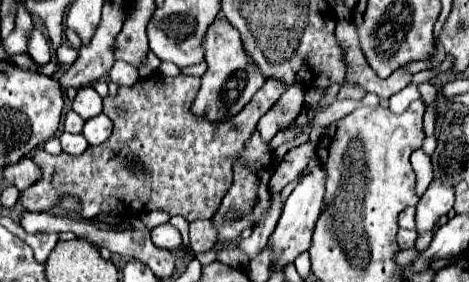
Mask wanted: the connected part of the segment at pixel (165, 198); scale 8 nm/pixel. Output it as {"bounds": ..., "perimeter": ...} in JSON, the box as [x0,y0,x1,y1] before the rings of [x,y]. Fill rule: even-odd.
{"bounds":[20,74,284,222],"perimeter":[[[156,74],[150,78],[138,80],[132,88],[118,88],[116,96],[104,98],[104,114],[114,122],[112,136],[100,146],[90,146],[80,156],[68,156],[64,152],[58,156],[50,156],[44,150],[38,150],[32,158],[42,168],[42,180],[22,192],[20,204],[30,212],[44,212],[56,204],[60,194],[74,194],[82,202],[80,216],[88,218],[88,220],[92,220],[100,212],[112,210],[112,208],[124,210],[126,216],[142,214],[142,212],[150,212],[150,210],[164,210],[170,216],[180,214],[188,222],[198,220],[198,218],[212,218],[224,198],[224,192],[228,192],[228,188],[232,186],[230,162],[232,162],[234,154],[244,146],[244,142],[256,130],[258,120],[282,96],[284,84],[280,84],[278,80],[266,80],[264,86],[246,104],[246,108],[238,116],[234,116],[222,124],[210,124],[204,118],[200,120],[190,114],[190,104],[194,100],[198,88],[200,88],[200,78],[184,76],[184,74],[178,74],[174,78]],[[118,106],[122,106],[126,110],[126,116],[116,114]]]}

